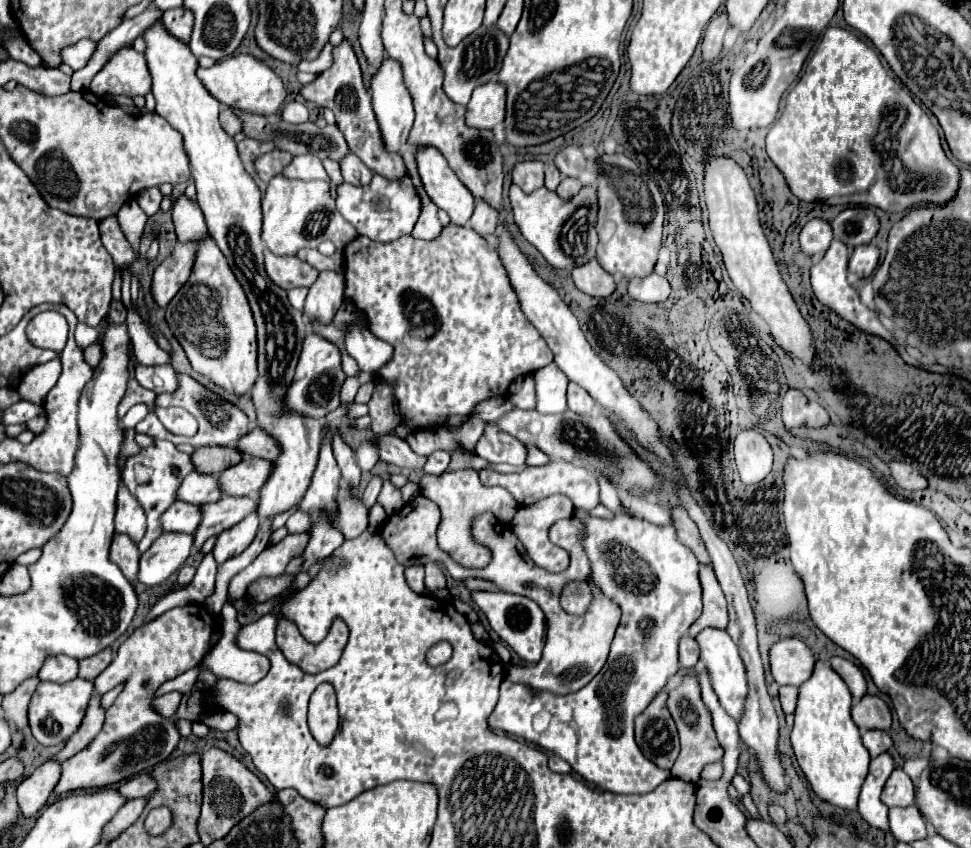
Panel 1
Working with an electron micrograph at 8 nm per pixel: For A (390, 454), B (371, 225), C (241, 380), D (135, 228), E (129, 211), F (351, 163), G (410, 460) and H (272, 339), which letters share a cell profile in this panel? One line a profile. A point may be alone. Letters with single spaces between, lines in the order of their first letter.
A G
B
C
D E
F
H

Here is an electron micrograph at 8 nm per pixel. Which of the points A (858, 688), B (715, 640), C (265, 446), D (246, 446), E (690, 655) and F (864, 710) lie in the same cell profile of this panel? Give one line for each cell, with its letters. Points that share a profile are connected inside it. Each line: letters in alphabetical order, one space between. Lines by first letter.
A
B
C D
E
F

